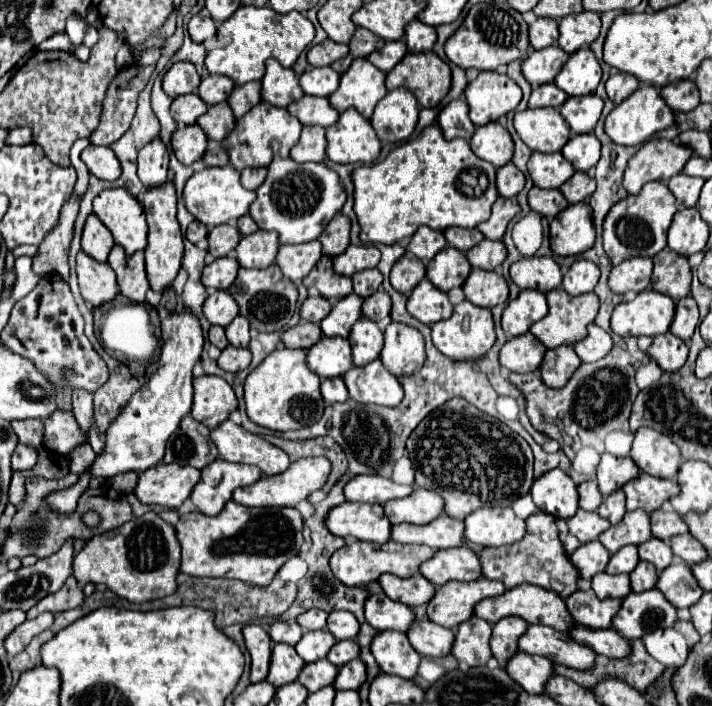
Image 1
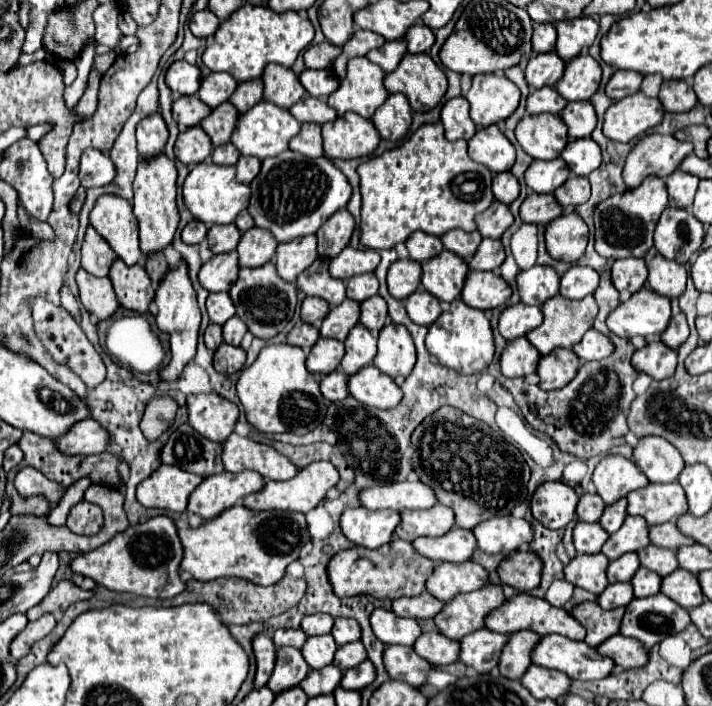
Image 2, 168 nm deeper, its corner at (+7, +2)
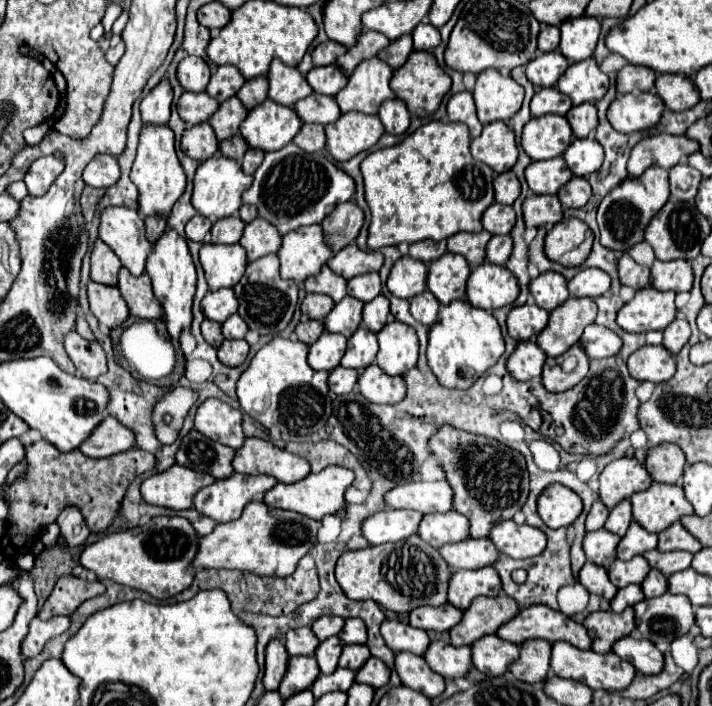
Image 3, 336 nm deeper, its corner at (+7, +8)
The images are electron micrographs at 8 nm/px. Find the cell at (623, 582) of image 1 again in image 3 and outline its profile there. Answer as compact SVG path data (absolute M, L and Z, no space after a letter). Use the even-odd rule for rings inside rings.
M632 584L632 586L628 586L628 588L618 590L618 594L616 594L616 598L610 602L610 606L612 606L612 612L620 614L620 612L624 612L624 608L636 606L640 600L644 600L644 592L642 592L640 586L634 586L634 584Z

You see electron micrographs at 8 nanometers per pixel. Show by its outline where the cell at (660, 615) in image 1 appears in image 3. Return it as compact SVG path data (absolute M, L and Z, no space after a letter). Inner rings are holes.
M670 592L658 596L656 600L642 600L634 610L638 632L654 644L672 642L674 638L688 634L696 624L694 606L690 600Z

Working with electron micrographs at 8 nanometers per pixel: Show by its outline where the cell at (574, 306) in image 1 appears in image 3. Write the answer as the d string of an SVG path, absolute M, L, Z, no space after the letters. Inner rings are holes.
M570 298L558 310L550 312L550 322L536 336L536 344L552 358L562 356L580 340L584 328L596 320L596 312L594 300Z

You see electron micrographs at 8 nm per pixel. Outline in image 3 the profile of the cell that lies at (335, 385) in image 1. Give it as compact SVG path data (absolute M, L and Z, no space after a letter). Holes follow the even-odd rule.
M338 366L330 372L330 378L328 378L328 386L334 394L348 394L354 390L358 382L358 372L356 370L350 370L350 368L344 368L344 366Z

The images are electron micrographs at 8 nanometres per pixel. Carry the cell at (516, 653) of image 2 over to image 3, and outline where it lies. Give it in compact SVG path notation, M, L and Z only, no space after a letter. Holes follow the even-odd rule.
M532 640L532 644L524 644L524 648L520 648L520 660L512 664L510 672L522 682L542 684L550 672L550 654L552 644L546 640Z

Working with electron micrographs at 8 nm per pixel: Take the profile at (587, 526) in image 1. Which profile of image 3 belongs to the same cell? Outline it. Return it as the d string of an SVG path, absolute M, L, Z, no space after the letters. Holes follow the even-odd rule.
M604 528L600 532L588 532L584 538L584 552L590 562L604 566L604 562L608 558L616 558L618 542L620 542L620 538L612 536L612 532L608 532Z

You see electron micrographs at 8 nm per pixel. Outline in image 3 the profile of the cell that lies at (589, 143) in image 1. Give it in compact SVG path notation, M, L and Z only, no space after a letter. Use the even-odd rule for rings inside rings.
M574 138L564 152L564 160L574 176L590 176L590 172L596 172L602 166L604 150L594 138Z

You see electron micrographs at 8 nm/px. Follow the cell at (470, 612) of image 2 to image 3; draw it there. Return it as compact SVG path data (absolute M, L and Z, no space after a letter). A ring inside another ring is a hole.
M496 596L496 600L480 598L472 602L472 608L464 612L464 620L456 624L450 632L450 642L454 646L472 646L476 640L496 634L500 626L510 622L520 612L516 600L510 596Z

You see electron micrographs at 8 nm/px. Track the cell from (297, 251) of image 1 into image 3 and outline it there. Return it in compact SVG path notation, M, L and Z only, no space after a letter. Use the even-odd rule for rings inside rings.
M320 224L292 230L284 236L278 252L280 274L284 280L304 282L308 276L316 276L332 256Z

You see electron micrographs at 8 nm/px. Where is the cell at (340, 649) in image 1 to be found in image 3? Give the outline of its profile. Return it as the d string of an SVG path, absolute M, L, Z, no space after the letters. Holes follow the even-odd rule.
M354 644L354 646L344 646L344 652L340 656L340 668L348 668L348 670L360 670L366 660L370 658L370 652L364 644Z

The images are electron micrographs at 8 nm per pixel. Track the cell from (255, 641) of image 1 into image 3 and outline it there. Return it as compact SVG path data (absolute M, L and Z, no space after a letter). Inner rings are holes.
M274 640L266 648L266 672L264 672L266 690L278 690L286 674L286 668L288 668L288 652L280 640Z

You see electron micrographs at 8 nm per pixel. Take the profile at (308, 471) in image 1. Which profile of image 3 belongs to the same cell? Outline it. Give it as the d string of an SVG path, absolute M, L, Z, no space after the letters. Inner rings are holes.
M328 466L318 474L308 474L304 480L296 484L276 484L272 490L264 494L264 502L270 508L282 508L292 510L302 516L308 516L312 520L322 520L328 514L340 514L346 510L344 492L354 482L354 472L340 466Z

